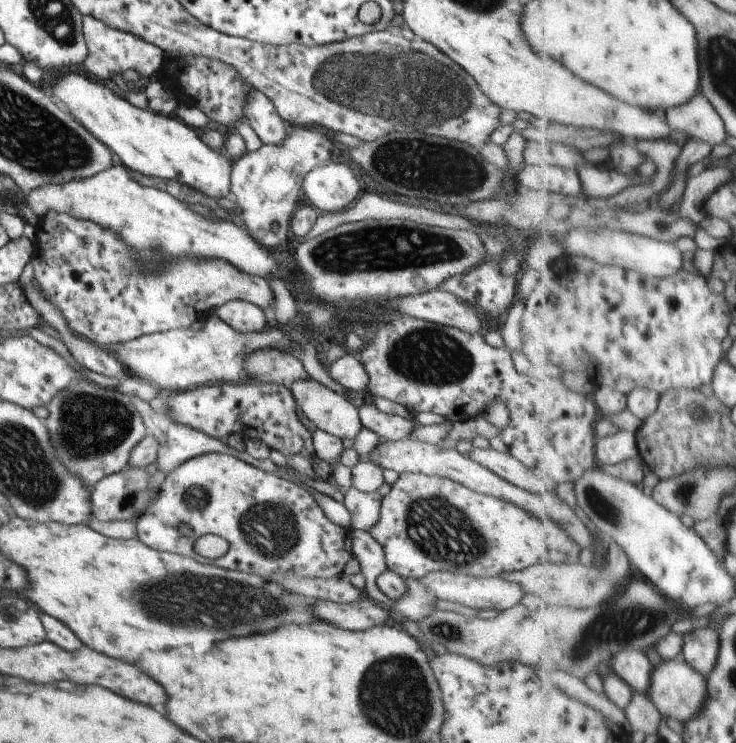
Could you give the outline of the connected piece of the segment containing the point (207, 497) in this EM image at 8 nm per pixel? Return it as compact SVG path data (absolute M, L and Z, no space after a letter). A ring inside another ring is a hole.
M203 453L190 459L184 460L179 466L176 466L171 472L168 472L163 478L158 488L158 498L156 502L150 504L144 510L144 513L139 517L135 522L136 528L136 537L149 548L158 550L158 551L167 551L168 553L180 554L181 556L186 557L195 557L194 550L192 549L193 543L199 537L212 534L222 538L227 544L227 552L222 557L212 560L214 565L218 567L223 567L227 570L236 570L242 573L252 574L262 579L265 579L269 573L288 573L295 574L299 577L338 577L342 574L343 566L349 562L349 559L352 558L351 552L351 541L349 531L343 527L335 525L333 522L329 521L327 517L323 514L323 511L319 508L316 500L303 488L295 485L294 483L288 481L287 479L282 479L278 477L275 473L269 473L267 471L262 471L261 469L229 455L227 453ZM181 522L187 522L191 528L193 528L193 535L189 538L180 536L177 533L177 525Z

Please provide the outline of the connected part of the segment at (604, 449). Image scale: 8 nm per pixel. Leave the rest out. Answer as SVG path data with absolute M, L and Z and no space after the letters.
M619 431L603 438L598 438L596 446L596 457L598 466L607 464L619 464L639 455L638 442L635 433Z

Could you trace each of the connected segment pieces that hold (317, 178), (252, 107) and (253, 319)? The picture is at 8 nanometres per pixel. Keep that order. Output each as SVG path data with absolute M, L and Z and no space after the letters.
M341 161L313 167L304 174L301 186L302 200L309 202L321 214L346 209L357 192L357 179L347 162Z
M248 88L242 102L242 116L259 137L263 145L284 141L283 120L273 103L260 90Z
M232 300L214 308L211 315L219 317L231 330L238 333L256 333L265 328L263 311L247 301Z

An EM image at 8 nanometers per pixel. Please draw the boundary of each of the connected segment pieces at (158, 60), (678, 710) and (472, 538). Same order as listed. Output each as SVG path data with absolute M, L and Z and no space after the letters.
M82 17L82 35L87 49L86 59L83 61L83 68L93 74L95 78L105 80L113 72L122 73L124 70L137 70L142 78L153 78L153 72L162 62L162 55L159 48L147 44L139 37L128 32L115 30L104 25L99 19L93 17Z
M681 654L676 659L662 660L653 667L648 695L663 715L671 716L682 723L702 713L709 696L706 676L695 670Z
M403 473L395 479L389 492L380 500L380 513L378 521L367 531L379 546L384 556L384 563L387 569L398 574L405 582L415 581L429 571L449 571L460 575L479 577L497 577L501 572L518 571L531 565L541 563L577 563L579 560L579 545L562 529L561 524L553 519L539 519L530 515L527 511L521 510L514 504L505 502L503 499L492 497L483 493L476 493L466 486L452 481L441 475L427 475L425 473Z

